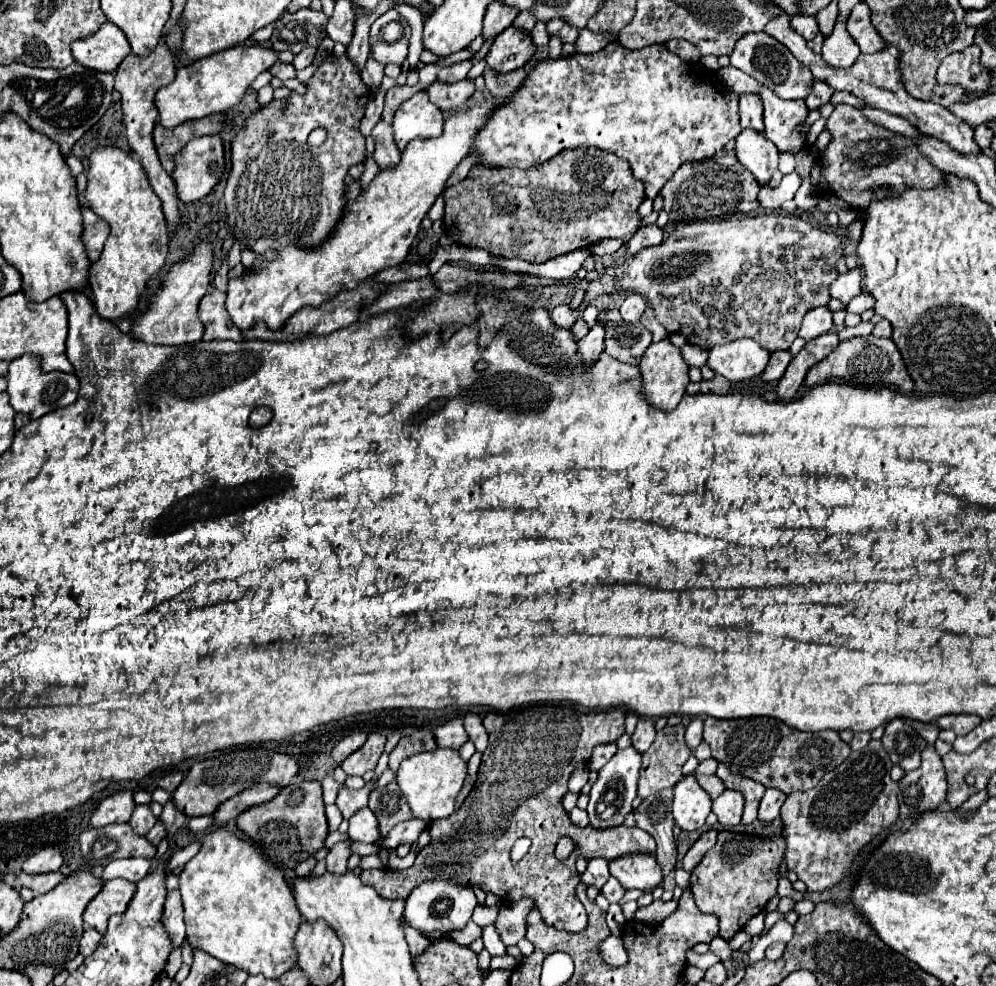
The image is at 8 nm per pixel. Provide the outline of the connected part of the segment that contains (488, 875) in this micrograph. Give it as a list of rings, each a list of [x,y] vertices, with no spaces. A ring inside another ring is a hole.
[[[534,704],[520,710],[512,710],[506,714],[500,712],[488,712],[484,716],[484,726],[490,734],[490,746],[482,754],[482,764],[478,770],[478,780],[470,792],[470,796],[464,800],[462,808],[458,810],[458,828],[462,828],[462,838],[448,840],[448,842],[434,842],[428,844],[418,852],[418,858],[412,868],[408,870],[362,870],[360,878],[370,884],[380,896],[386,898],[408,898],[408,894],[420,886],[426,880],[452,880],[458,884],[478,884],[484,892],[496,894],[500,900],[506,896],[506,900],[514,902],[522,896],[530,896],[534,900],[534,906],[540,910],[544,922],[548,926],[554,926],[558,930],[568,932],[582,932],[588,924],[586,910],[582,902],[576,898],[576,886],[580,882],[580,876],[576,872],[576,858],[596,858],[602,856],[606,860],[614,860],[618,856],[608,854],[632,854],[632,852],[654,852],[656,842],[652,836],[640,828],[608,828],[608,830],[594,830],[594,828],[578,828],[570,822],[568,812],[562,806],[562,796],[568,790],[568,778],[574,768],[580,768],[590,758],[594,746],[616,742],[618,736],[624,734],[624,710],[612,708],[606,712],[580,712],[566,704]],[[520,836],[530,836],[532,844],[528,854],[520,862],[510,860],[510,850],[514,842]],[[562,836],[568,836],[578,844],[578,848],[566,858],[558,860],[554,854],[554,848]]]

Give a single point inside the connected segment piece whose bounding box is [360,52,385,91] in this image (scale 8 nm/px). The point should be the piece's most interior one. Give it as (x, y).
(372, 73)

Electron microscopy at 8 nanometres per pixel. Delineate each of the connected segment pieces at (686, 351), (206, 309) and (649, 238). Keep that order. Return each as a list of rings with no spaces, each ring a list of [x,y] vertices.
[[[686,344],[686,346],[682,348],[682,356],[684,356],[684,360],[686,360],[690,366],[702,368],[702,366],[706,366],[708,350],[698,348],[698,346],[692,346],[692,344]]]
[[[212,288],[200,302],[198,314],[200,320],[204,322],[204,340],[234,340],[240,342],[242,340],[242,332],[238,328],[234,328],[234,322],[230,320],[226,308],[226,292],[218,292],[216,288]]]
[[[646,224],[646,226],[638,228],[638,232],[628,242],[628,252],[636,254],[642,248],[650,248],[650,246],[656,246],[660,242],[662,242],[662,228],[658,228],[656,224]]]

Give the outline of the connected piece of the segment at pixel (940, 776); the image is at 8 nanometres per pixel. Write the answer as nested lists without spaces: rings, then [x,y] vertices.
[[[934,746],[922,752],[922,766],[906,772],[900,780],[900,818],[916,818],[928,810],[936,810],[946,800],[946,772]]]

